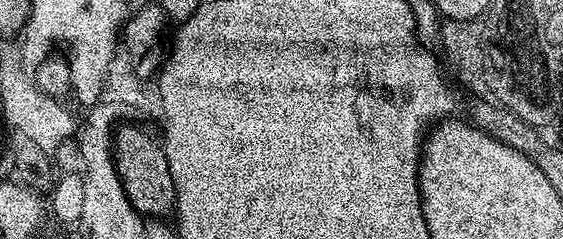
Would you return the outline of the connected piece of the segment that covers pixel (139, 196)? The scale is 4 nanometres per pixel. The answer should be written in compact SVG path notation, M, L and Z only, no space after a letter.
M134 122L119 123L113 130L113 162L130 204L143 218L166 218L176 208L176 186L168 170L166 149Z

